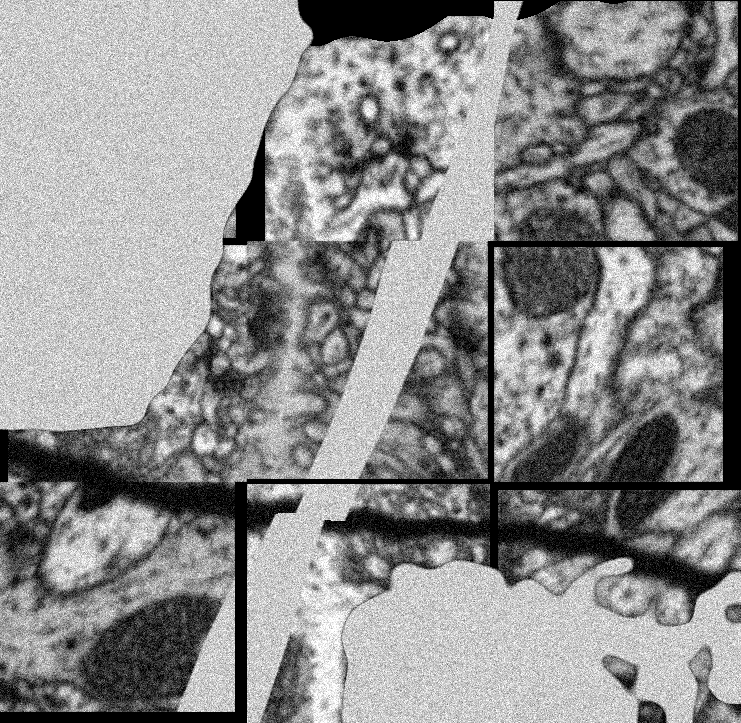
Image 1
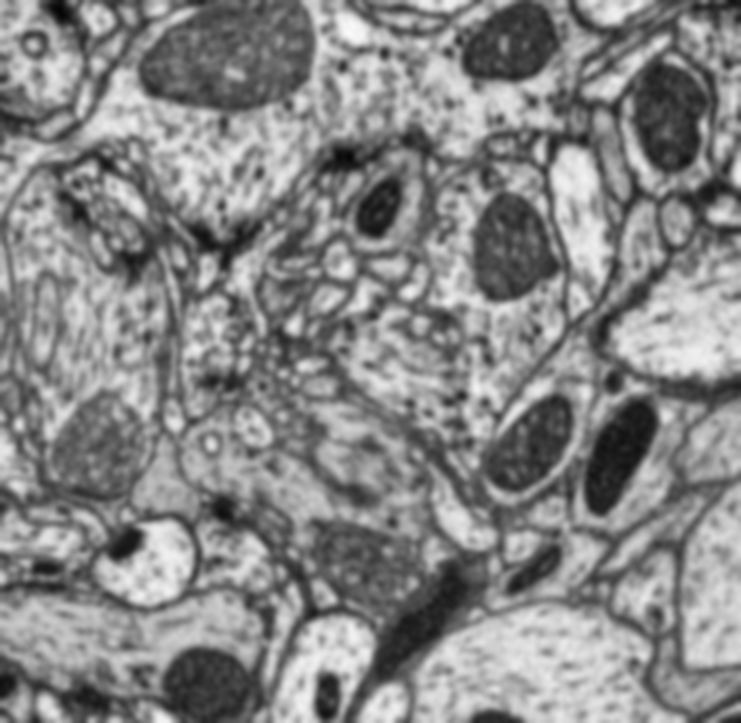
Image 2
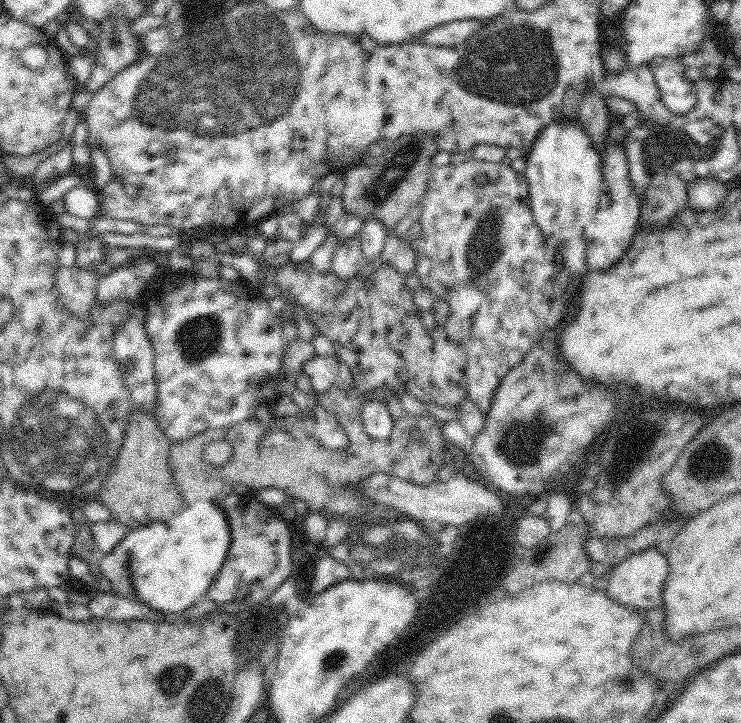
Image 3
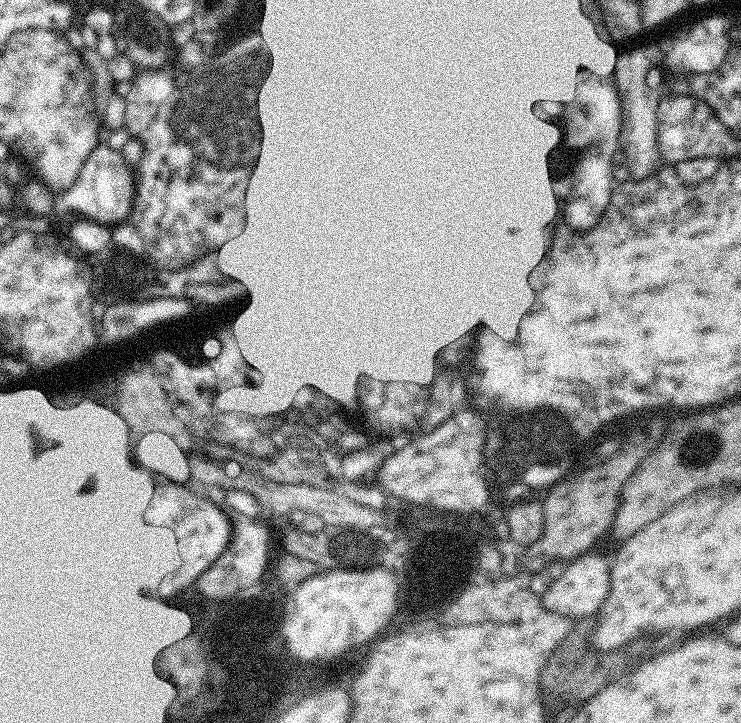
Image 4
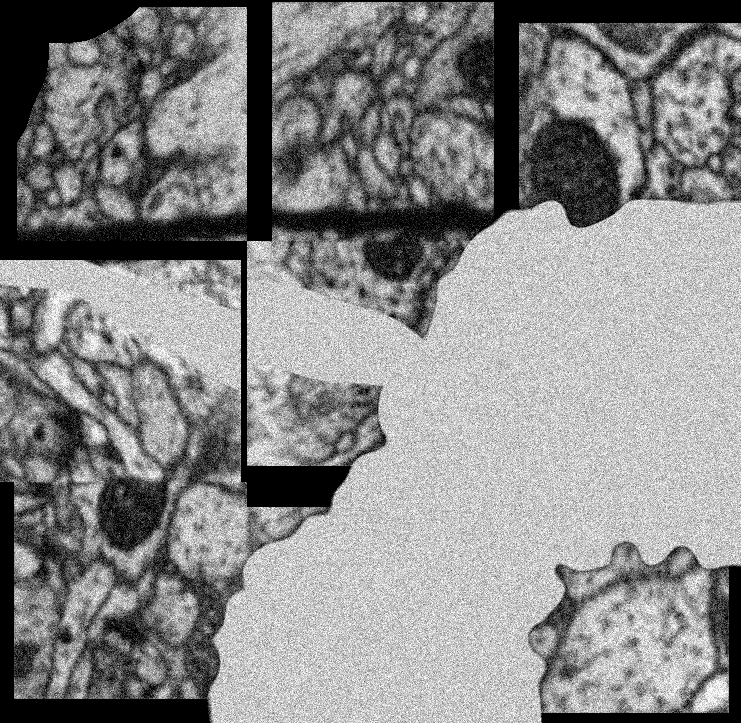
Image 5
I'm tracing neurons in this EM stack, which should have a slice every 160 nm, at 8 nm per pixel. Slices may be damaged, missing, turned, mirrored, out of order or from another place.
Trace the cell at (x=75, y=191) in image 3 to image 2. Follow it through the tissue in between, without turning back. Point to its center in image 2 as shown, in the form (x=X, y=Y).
(x=129, y=198)

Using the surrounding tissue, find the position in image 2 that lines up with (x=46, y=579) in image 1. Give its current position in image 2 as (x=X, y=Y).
(x=95, y=608)

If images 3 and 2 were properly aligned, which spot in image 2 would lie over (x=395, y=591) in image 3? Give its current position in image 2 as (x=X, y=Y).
(x=369, y=613)

